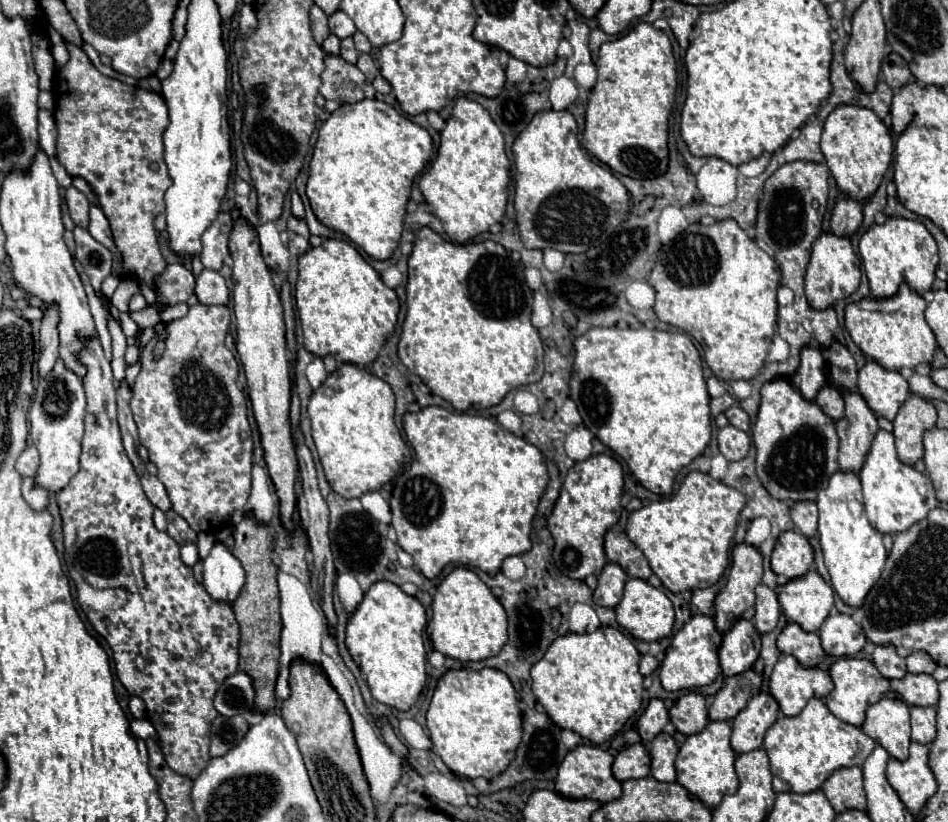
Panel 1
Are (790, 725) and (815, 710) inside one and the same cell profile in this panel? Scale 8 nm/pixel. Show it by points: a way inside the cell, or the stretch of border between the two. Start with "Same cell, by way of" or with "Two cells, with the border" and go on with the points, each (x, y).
Same cell, by way of (807, 724)

